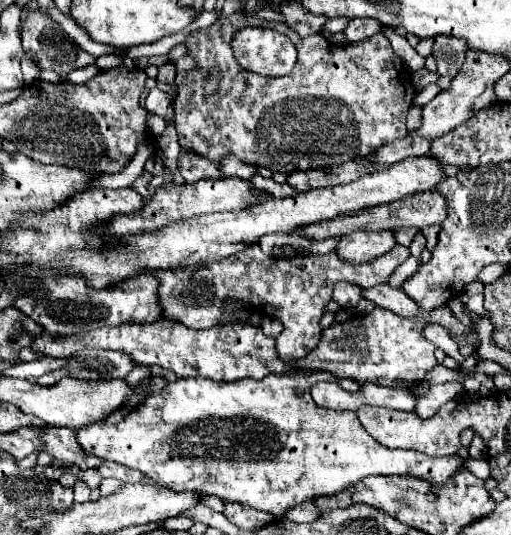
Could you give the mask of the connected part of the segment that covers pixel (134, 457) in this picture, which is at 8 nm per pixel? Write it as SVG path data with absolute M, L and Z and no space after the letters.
M320 371L318 375L266 375L264 379L238 379L238 381L232 381L232 383L226 383L226 381L212 381L212 379L178 379L176 383L170 383L166 385L162 391L154 393L152 397L148 397L138 409L134 409L130 415L126 415L122 421L118 421L116 425L108 425L106 421L98 421L98 423L88 423L84 427L80 427L76 431L76 441L80 443L80 447L84 449L84 453L88 455L96 455L100 459L108 459L108 461L114 461L114 463L120 463L120 465L126 465L126 467L132 467L132 469L138 469L142 471L146 477L154 479L158 485L162 487L168 487L168 489L174 489L174 491L186 491L186 489L200 489L202 493L206 495L216 495L224 501L238 501L242 505L250 505L254 509L260 509L260 511L266 511L266 513L272 513L276 519L284 517L288 509L292 509L294 505L300 505L308 499L314 499L314 497L320 497L320 495L330 495L330 493L340 493L342 489L358 483L360 479L368 477L368 475L412 475L412 477L426 477L428 481L434 481L434 483L440 483L440 481L446 481L450 477L450 473L456 473L458 469L464 467L464 461L458 457L458 455L450 455L450 457L426 457L424 453L414 453L414 451L404 451L404 449L388 449L388 447L382 447L370 433L366 433L366 429L362 427L362 423L358 421L358 415L352 413L352 411L332 411L332 409L324 409L324 407L318 407L312 397L310 397L310 387L320 381L320 379L336 379L334 375L330 375L328 371Z

